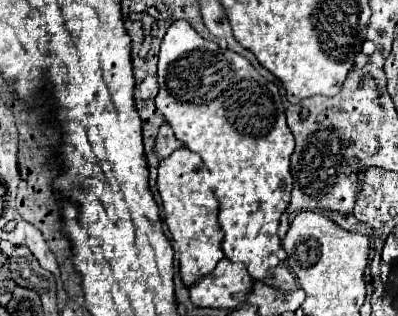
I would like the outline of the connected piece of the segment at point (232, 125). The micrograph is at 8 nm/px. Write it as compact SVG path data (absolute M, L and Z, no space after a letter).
M174 21L164 39L162 39L162 47L160 47L160 61L158 61L158 83L160 83L160 91L156 95L156 109L164 115L166 123L172 127L174 135L178 141L182 141L182 145L194 153L198 153L204 161L204 165L208 167L210 175L212 175L212 191L214 191L214 197L216 201L220 203L218 207L218 221L220 221L220 227L224 229L224 241L222 241L222 249L224 249L224 255L228 259L232 259L234 263L242 263L246 267L246 271L250 273L250 277L254 281L262 281L268 277L268 271L274 269L280 259L276 255L276 251L282 247L280 245L280 237L276 233L276 227L280 223L280 215L286 211L288 203L290 203L290 191L292 191L292 175L290 175L290 155L294 151L294 137L286 125L286 117L284 117L284 105L282 105L282 97L280 97L280 91L274 83L270 83L268 79L264 79L252 65L250 61L246 61L244 57L240 57L238 53L230 51L230 49L220 49L216 43L212 41L206 41L202 39L186 21Z

